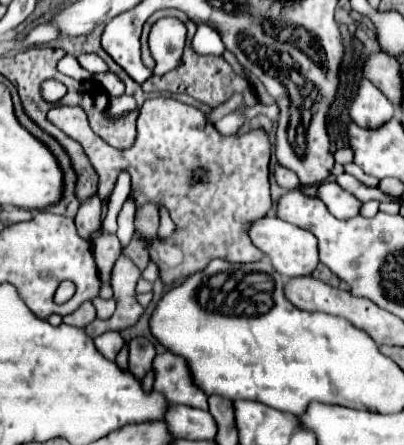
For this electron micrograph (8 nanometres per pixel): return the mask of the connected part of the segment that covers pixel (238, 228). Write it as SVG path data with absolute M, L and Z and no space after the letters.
M150 98L142 104L140 116L138 116L138 136L134 146L119 150L106 144L94 130L90 128L86 120L86 112L78 106L54 106L48 112L48 120L52 120L58 128L62 128L70 138L78 140L88 154L92 166L96 168L100 176L100 188L98 196L102 202L110 200L112 190L116 186L116 180L120 172L128 172L132 178L132 200L136 206L142 204L156 204L164 206L172 220L178 226L178 232L174 232L170 238L158 238L154 236L148 240L148 254L150 260L160 270L160 280L166 286L174 286L174 282L184 280L190 274L196 274L198 270L204 270L210 260L222 258L234 264L250 264L264 258L262 250L258 250L248 236L250 226L266 218L268 210L274 206L274 200L270 196L270 154L272 154L272 142L270 134L264 128L250 128L244 134L230 134L224 136L218 132L214 122L210 122L208 114L186 106L174 98Z

